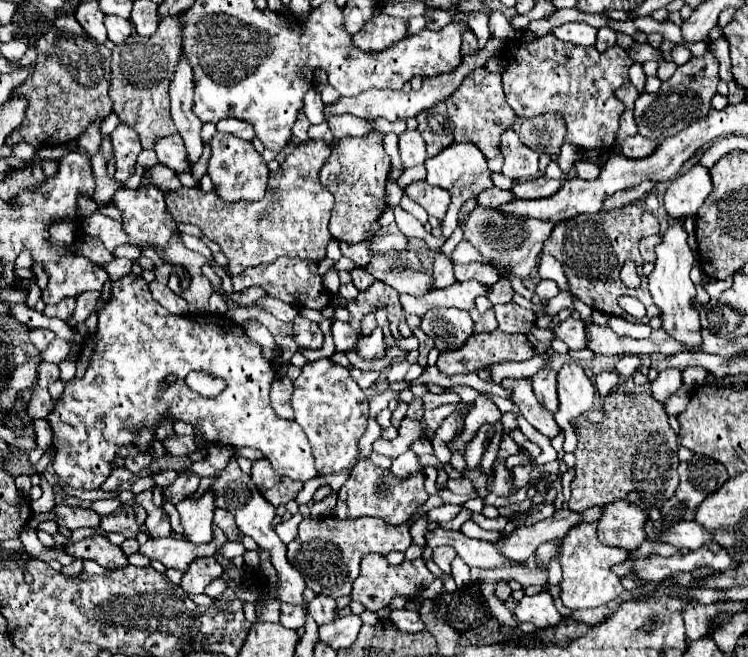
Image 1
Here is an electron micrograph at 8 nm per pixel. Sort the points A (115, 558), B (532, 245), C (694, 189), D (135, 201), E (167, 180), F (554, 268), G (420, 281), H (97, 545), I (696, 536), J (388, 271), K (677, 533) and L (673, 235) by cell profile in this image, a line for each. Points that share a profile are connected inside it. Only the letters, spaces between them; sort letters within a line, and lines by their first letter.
A H
B
C
D
E
F
G J
I K
L

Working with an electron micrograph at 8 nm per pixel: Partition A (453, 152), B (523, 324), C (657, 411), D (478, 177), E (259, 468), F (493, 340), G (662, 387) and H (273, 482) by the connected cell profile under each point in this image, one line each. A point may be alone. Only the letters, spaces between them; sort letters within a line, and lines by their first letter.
A D
B
C
E H
F
G

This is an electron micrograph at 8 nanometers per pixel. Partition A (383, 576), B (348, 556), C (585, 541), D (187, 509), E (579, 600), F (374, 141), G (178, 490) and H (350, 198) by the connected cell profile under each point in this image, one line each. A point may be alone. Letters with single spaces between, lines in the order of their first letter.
A
B
C E
D
F H
G

